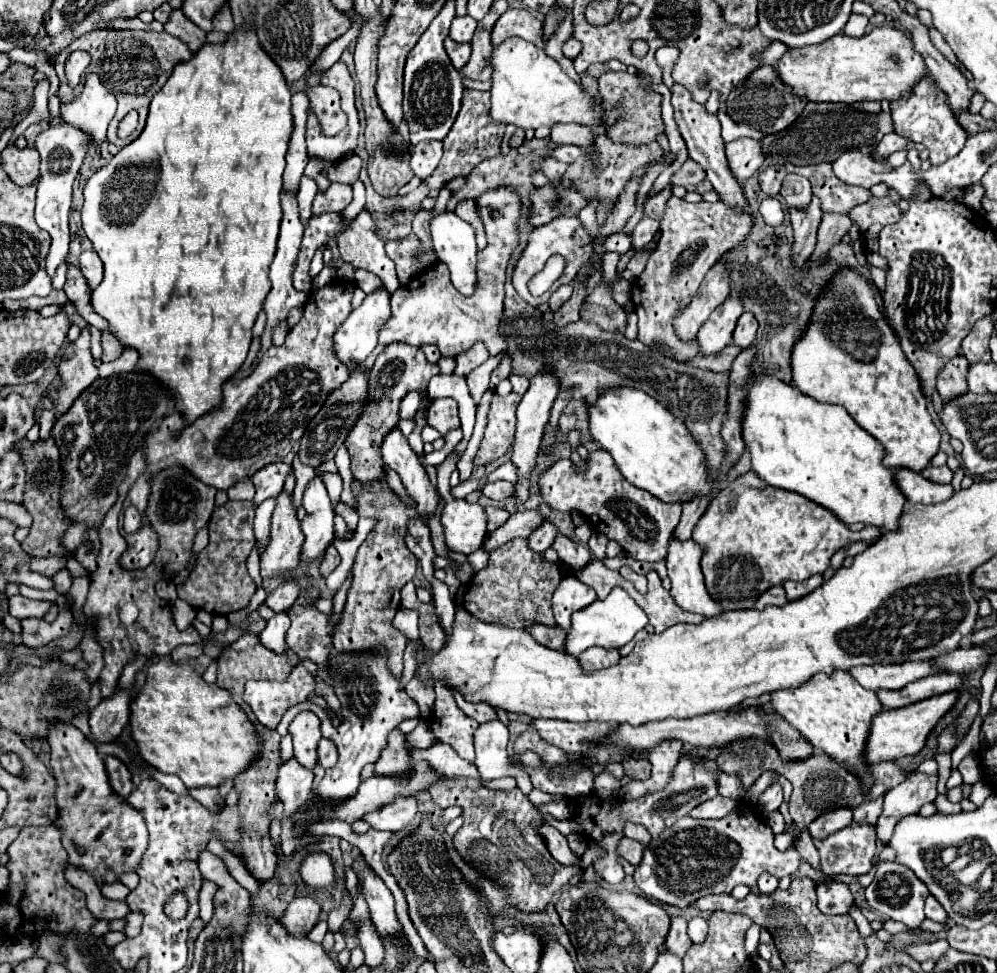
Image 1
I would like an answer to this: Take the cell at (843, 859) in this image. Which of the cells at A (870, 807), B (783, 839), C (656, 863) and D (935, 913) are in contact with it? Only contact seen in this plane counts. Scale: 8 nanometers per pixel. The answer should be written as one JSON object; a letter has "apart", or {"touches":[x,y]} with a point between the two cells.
{"A":{"touches":[864,821]},"B":"apart","C":{"touches":[818,853]},"D":"apart"}

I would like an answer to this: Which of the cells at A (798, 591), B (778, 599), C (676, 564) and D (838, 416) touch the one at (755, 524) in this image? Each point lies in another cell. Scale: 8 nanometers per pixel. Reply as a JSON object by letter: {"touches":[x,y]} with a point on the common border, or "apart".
{"A":{"touches":[803,580]},"B":{"touches":[765,591]},"C":{"touches":[703,578]},"D":{"touches":[801,495]}}

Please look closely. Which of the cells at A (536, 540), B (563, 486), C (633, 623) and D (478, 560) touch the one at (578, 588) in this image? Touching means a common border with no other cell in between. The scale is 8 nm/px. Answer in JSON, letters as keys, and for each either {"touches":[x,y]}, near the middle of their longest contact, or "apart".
{"A":"apart","B":"apart","C":{"touches":[578,611]},"D":"apart"}

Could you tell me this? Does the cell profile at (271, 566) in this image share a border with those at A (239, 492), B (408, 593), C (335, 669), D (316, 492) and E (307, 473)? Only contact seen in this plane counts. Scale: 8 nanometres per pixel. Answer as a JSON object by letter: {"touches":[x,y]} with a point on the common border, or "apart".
{"A":"apart","B":"apart","C":"apart","D":{"touches":[302,541]},"E":{"touches":[292,501]}}

